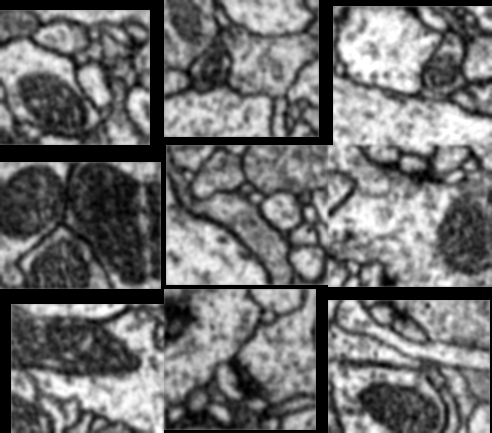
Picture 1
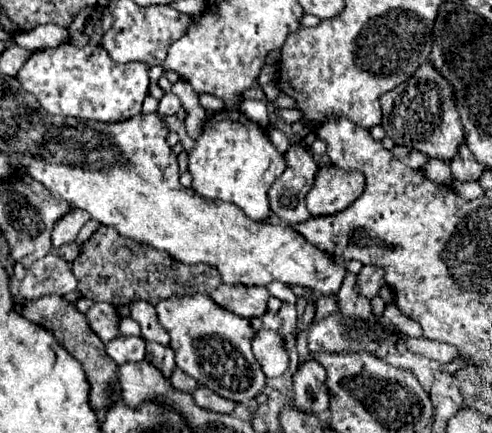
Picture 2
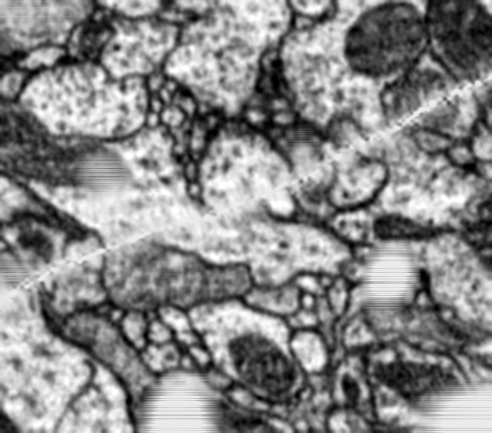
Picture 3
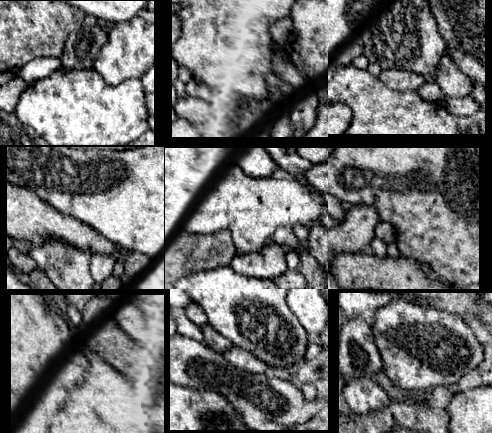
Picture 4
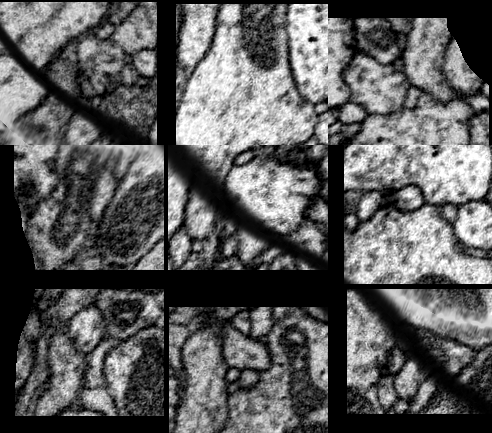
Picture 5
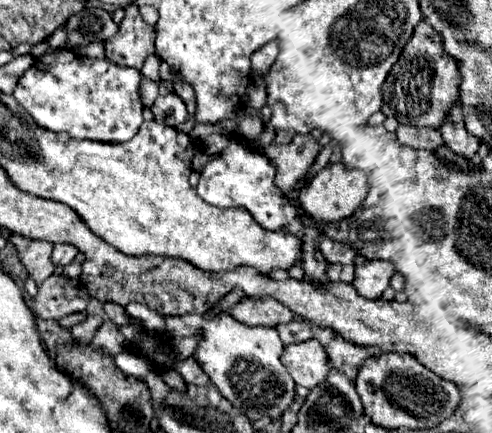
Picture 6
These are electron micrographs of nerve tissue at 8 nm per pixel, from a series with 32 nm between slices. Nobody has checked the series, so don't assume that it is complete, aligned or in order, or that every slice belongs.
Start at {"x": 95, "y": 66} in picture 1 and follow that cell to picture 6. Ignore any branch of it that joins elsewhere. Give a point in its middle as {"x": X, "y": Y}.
{"x": 308, "y": 362}

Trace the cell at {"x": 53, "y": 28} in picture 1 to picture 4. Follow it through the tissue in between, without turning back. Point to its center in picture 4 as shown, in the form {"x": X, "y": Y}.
{"x": 270, "y": 262}

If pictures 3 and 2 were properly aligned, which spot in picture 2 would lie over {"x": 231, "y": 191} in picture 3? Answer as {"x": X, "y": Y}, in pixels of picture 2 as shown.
{"x": 221, "y": 181}

